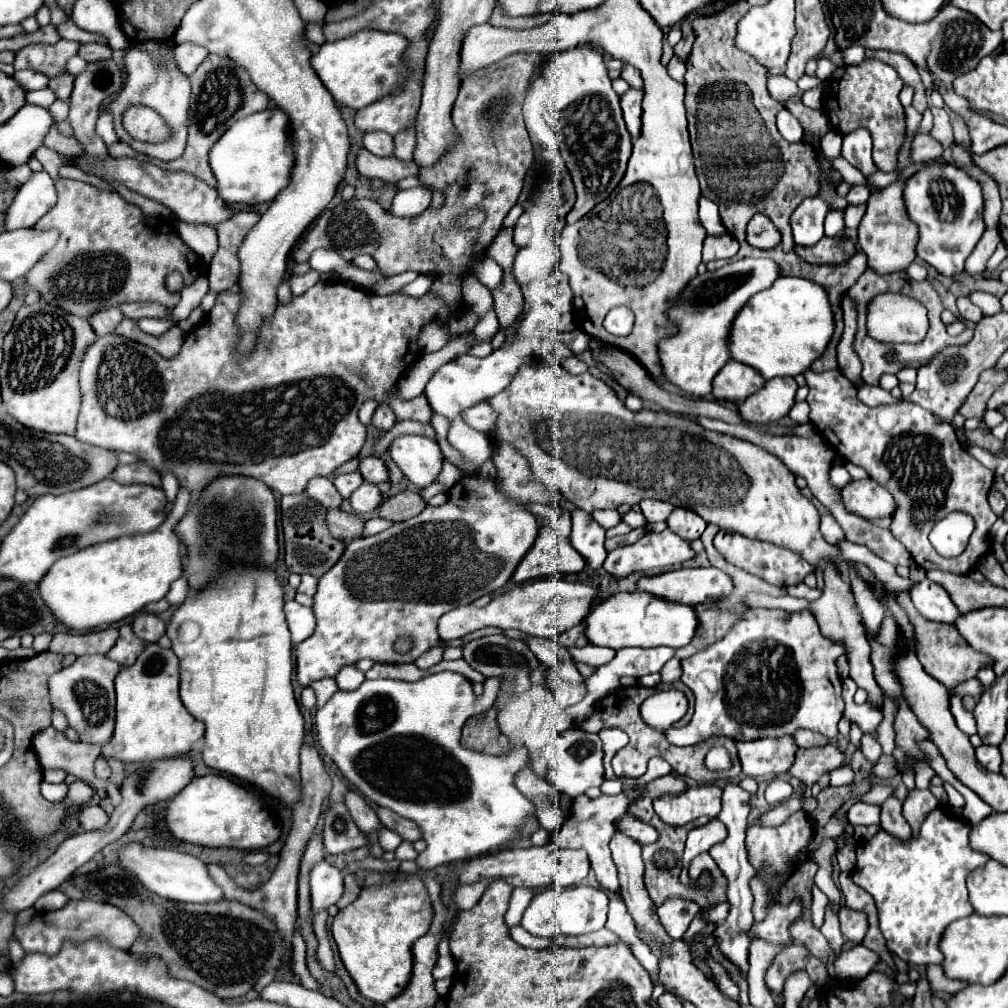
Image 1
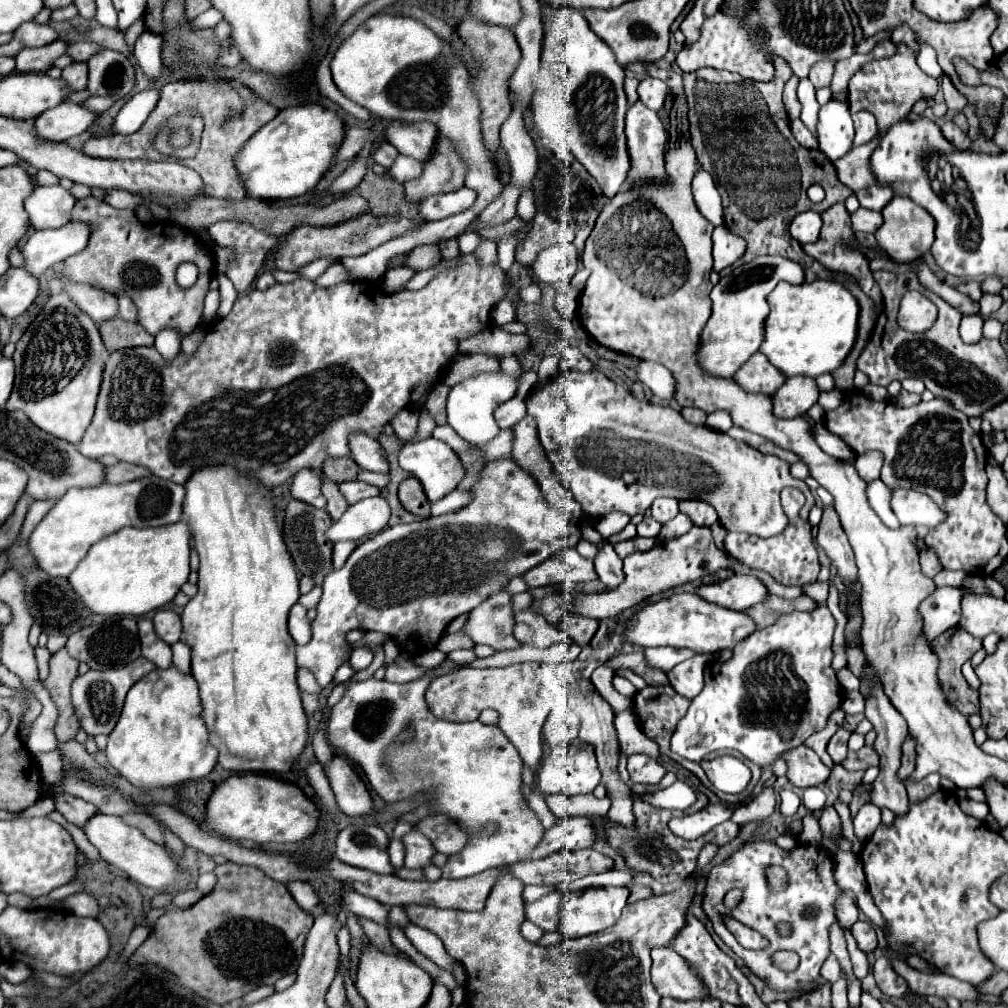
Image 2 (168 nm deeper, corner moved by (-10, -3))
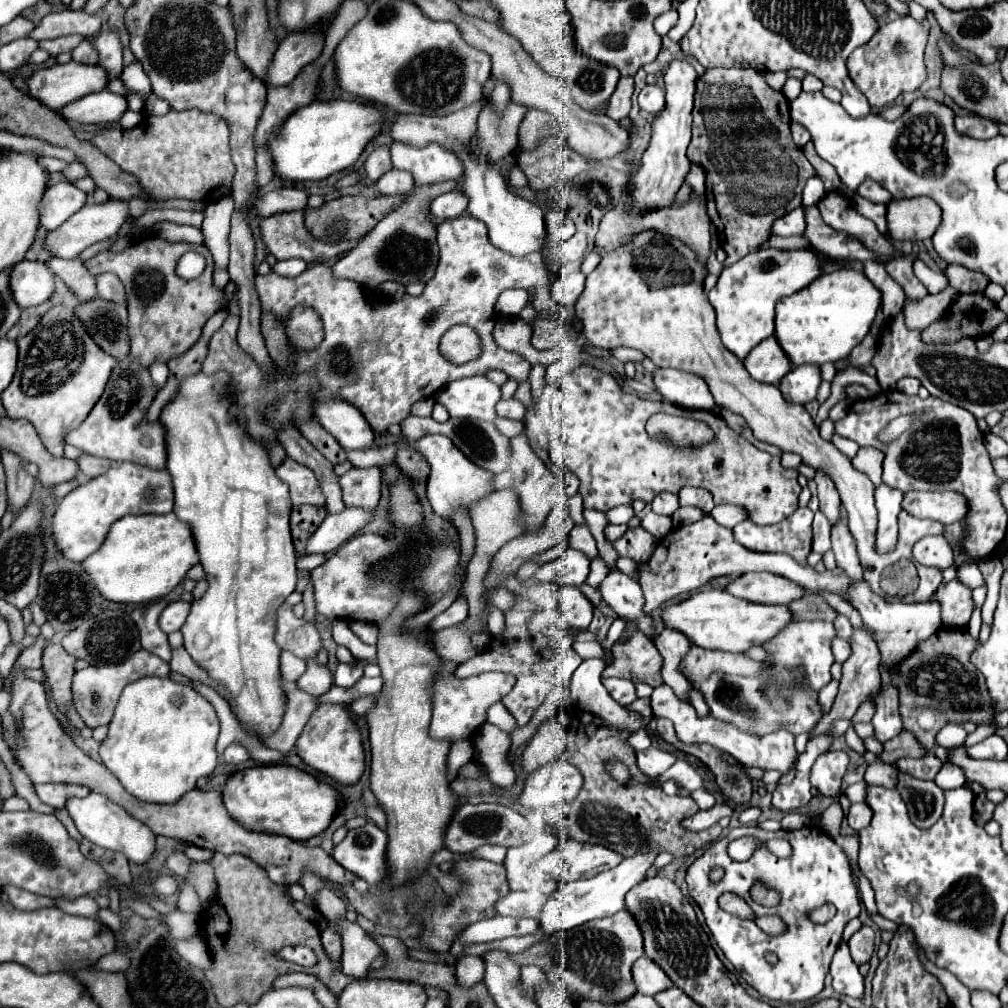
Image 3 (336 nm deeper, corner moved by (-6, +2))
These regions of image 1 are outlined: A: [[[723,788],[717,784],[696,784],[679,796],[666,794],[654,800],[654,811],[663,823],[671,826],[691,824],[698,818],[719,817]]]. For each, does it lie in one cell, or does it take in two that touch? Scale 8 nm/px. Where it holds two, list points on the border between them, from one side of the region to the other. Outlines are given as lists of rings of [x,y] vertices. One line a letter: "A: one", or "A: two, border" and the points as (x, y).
A: one

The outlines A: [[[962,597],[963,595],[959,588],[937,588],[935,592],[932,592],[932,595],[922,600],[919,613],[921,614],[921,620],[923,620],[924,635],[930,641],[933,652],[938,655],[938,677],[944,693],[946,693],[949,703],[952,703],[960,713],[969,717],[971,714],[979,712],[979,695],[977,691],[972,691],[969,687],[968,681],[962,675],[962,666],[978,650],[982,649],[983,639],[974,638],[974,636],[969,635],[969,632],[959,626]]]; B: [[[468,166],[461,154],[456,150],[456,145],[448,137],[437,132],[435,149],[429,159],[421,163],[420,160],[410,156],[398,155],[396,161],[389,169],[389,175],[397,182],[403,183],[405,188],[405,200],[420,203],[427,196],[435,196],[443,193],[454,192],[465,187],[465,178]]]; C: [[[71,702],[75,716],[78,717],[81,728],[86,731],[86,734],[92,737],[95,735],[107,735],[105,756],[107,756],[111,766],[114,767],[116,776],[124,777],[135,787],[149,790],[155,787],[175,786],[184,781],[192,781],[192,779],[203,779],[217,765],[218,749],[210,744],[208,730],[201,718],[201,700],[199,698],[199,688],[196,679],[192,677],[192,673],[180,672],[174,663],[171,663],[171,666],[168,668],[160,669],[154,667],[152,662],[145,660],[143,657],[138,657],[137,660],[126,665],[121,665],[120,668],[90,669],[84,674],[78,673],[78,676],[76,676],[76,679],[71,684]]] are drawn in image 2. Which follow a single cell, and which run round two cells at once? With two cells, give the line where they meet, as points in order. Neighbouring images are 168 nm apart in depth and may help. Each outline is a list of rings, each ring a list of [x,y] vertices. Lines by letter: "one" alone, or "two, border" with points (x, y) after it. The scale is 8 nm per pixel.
A: two, border (958, 626), (944, 630), (930, 641)
B: two, border (423, 163), (421, 172), (415, 178), (403, 183)
C: two, border (155, 668), (143, 675), (126, 692), (119, 718), (111, 732), (107, 735)

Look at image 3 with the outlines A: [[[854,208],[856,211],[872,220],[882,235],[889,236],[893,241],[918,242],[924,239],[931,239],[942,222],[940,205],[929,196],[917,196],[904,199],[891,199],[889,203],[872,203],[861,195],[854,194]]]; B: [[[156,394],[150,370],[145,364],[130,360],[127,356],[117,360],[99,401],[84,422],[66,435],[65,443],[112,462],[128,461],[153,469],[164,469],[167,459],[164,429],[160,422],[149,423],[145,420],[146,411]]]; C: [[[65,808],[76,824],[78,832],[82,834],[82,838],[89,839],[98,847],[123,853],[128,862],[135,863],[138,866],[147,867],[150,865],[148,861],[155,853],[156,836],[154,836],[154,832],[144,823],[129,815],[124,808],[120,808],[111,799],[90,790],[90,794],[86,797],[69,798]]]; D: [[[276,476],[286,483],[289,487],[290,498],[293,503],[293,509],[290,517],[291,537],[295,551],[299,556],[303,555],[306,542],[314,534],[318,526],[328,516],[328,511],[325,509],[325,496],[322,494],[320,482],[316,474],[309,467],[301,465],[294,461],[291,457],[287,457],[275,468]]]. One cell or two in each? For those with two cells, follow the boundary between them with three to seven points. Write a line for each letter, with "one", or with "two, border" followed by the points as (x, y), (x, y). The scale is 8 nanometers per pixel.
A: two, border (887, 204), (885, 213), (887, 235)
B: one
C: one
D: two, border (293, 506), (299, 504), (324, 506)

